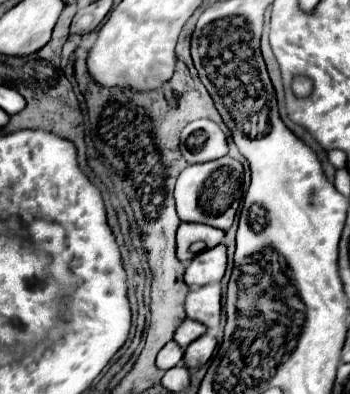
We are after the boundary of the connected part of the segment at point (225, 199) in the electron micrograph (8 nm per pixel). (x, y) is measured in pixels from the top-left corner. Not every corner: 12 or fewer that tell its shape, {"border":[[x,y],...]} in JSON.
{"border":[[191,164],[175,184],[177,214],[219,230],[241,204],[243,166]]}

